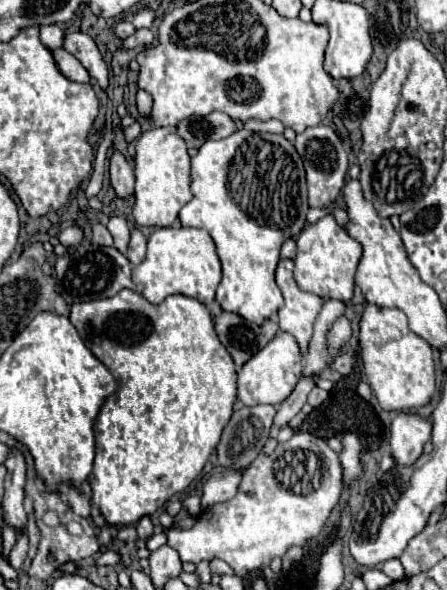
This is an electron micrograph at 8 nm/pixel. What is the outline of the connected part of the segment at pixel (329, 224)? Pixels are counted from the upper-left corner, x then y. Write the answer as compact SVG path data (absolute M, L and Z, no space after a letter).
M331 214L319 222L309 224L297 236L297 258L295 258L295 282L301 290L313 292L321 298L341 298L345 302L353 296L353 276L361 258L361 244L353 240Z

